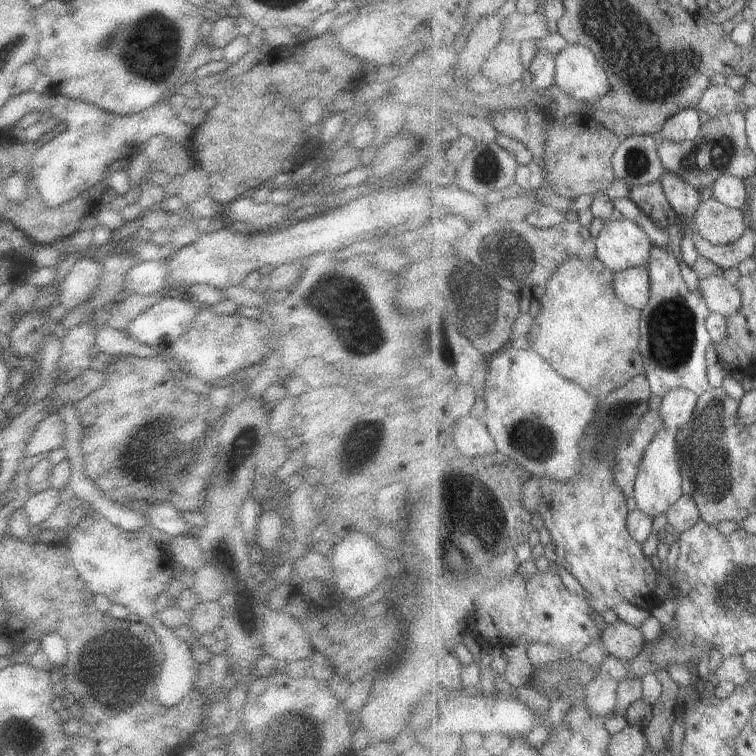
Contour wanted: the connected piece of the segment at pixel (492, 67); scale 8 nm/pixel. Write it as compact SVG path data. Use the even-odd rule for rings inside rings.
M503 39L489 54L483 74L495 82L518 87L525 74L525 64L521 62L521 44Z

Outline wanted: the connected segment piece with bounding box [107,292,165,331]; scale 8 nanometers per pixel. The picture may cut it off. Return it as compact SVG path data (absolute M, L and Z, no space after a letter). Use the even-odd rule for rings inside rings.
M155 292L149 296L139 296L134 294L123 298L107 316L107 327L115 328L116 330L123 331L129 322L134 322L141 312L145 312L149 306L153 306L160 302L165 297L164 292Z

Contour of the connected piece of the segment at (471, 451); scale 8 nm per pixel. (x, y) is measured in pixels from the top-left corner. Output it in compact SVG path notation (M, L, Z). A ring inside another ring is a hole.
M474 415L465 416L463 422L457 422L455 424L455 430L453 430L453 442L451 444L457 444L461 455L467 457L479 457L479 456L491 456L498 451L497 442L495 438L488 432L486 424L483 418L475 418Z

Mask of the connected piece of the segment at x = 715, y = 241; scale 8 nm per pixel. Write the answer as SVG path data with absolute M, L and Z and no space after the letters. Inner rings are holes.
M713 196L699 204L694 230L713 245L729 245L742 239L748 230L741 209L726 206Z

